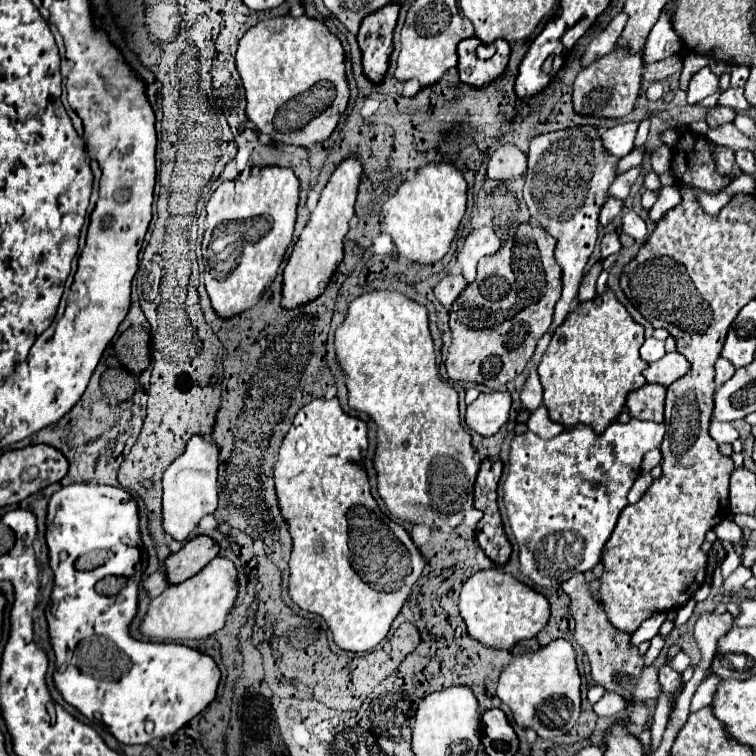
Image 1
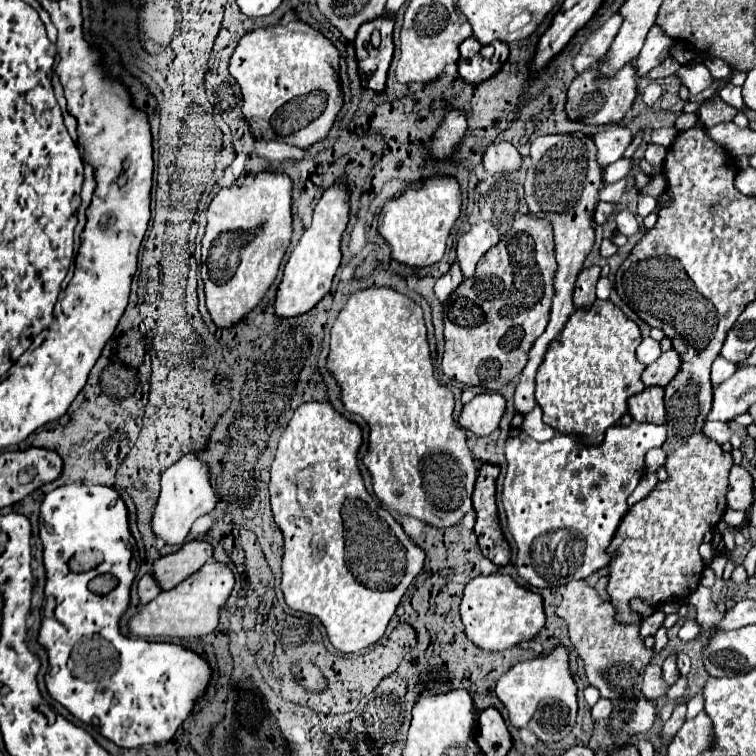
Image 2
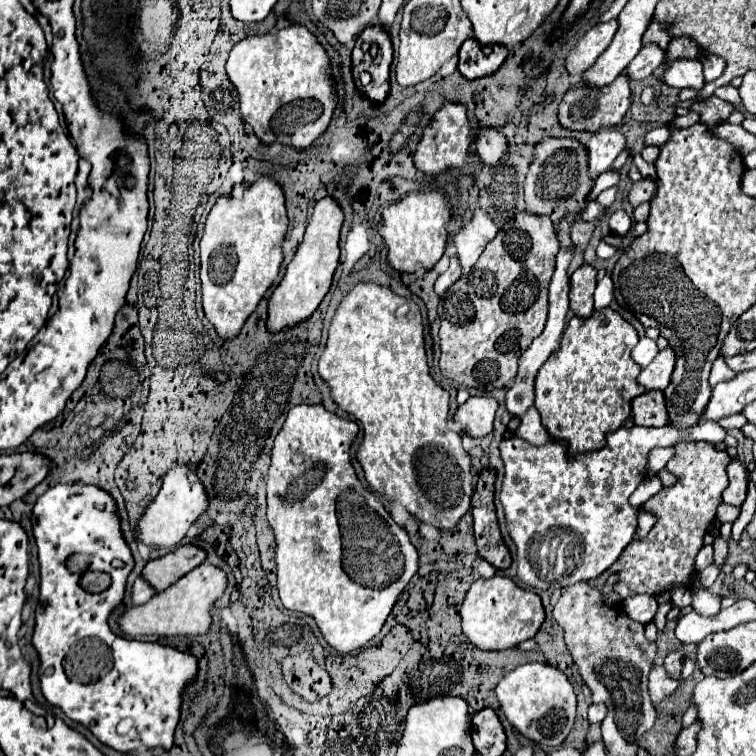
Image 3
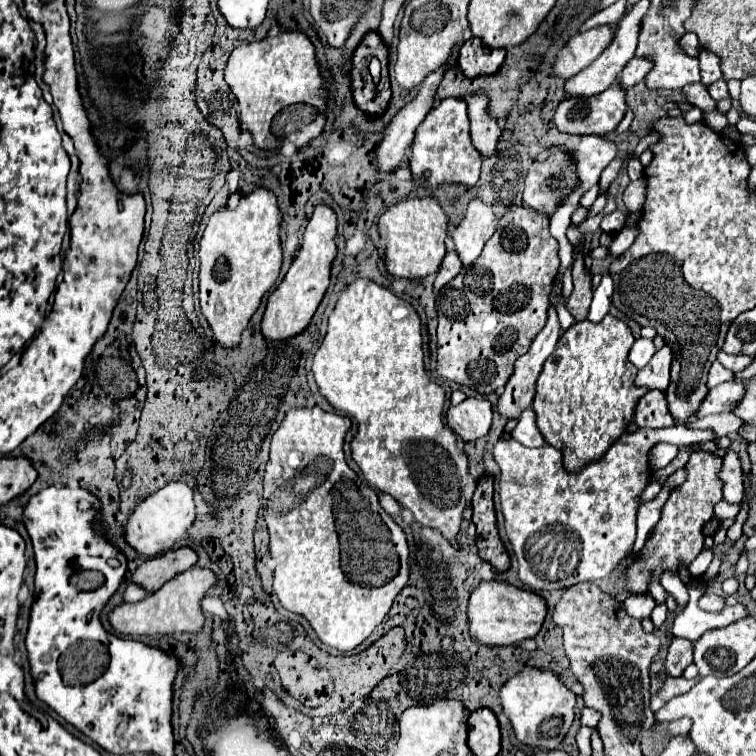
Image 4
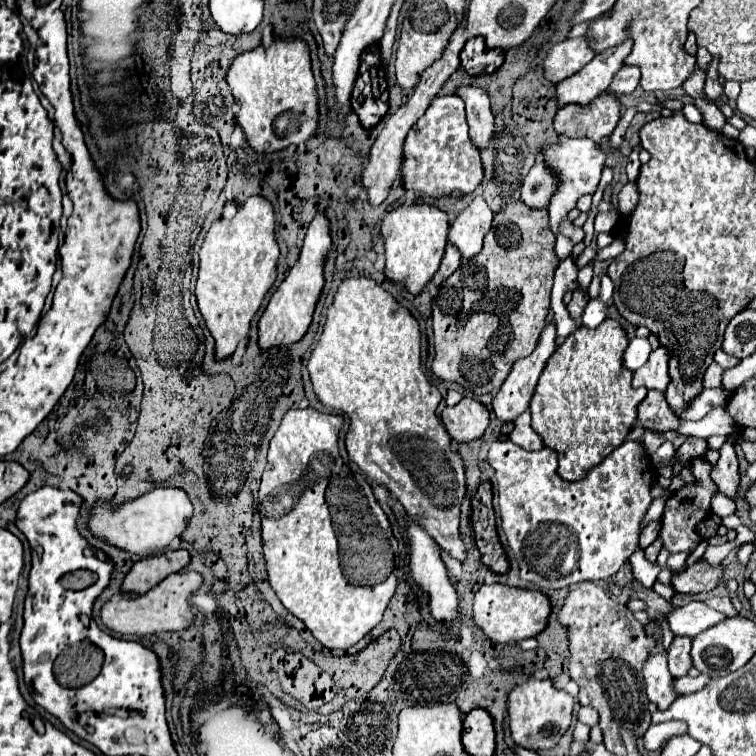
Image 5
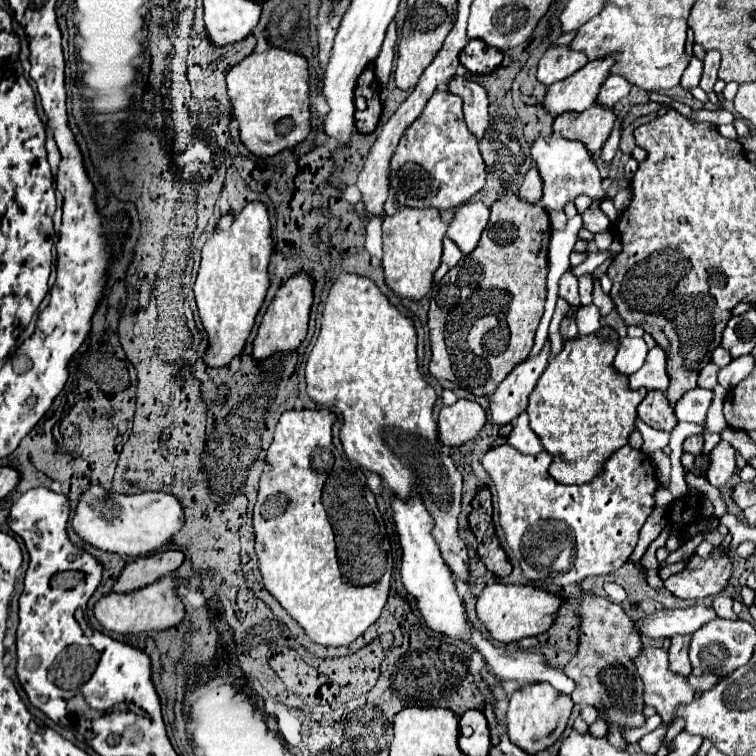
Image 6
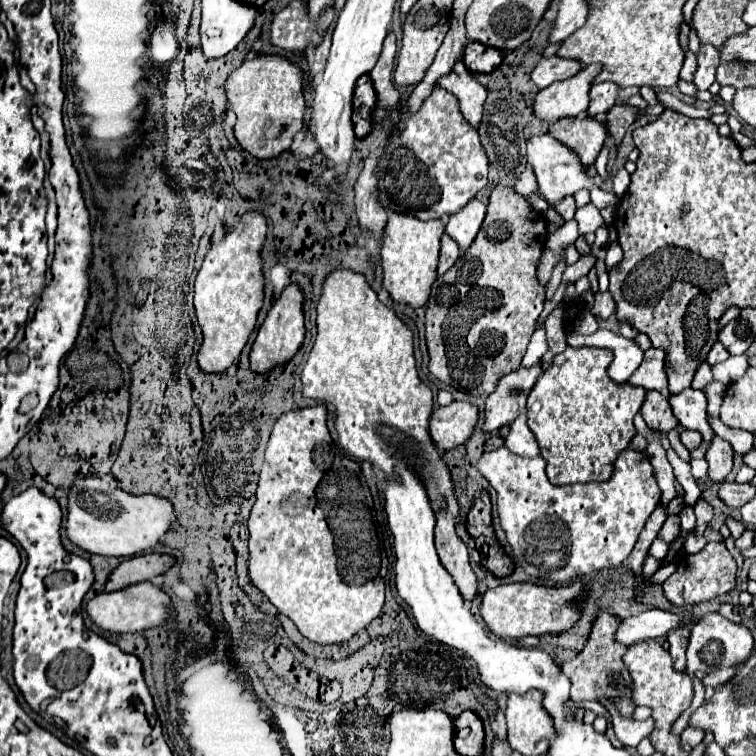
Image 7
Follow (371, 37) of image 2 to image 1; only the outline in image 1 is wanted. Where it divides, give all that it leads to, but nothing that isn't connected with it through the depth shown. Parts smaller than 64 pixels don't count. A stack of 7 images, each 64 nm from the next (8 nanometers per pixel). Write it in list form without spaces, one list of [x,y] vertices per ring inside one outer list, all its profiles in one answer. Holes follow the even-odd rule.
[[[388,4],[380,12],[364,18],[358,30],[358,46],[362,52],[364,76],[378,84],[384,80],[392,54],[392,32],[398,18],[398,4]]]

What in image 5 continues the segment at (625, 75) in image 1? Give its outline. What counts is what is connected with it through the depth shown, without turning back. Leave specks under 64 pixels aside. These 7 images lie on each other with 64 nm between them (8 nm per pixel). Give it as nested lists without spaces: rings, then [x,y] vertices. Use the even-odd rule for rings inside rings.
[[[604,92],[592,104],[568,104],[560,108],[554,118],[554,130],[568,138],[590,138],[600,146],[612,134],[618,120],[620,102],[616,96]]]

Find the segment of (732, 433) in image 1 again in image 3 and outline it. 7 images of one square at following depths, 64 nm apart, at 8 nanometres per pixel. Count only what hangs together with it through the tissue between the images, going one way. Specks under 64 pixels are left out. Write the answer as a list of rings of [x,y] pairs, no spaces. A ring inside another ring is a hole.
[[[704,420],[702,426],[692,428],[620,428],[608,434],[608,444],[602,450],[586,452],[576,458],[566,454],[564,442],[548,440],[548,444],[532,446],[522,438],[506,438],[500,442],[500,458],[504,462],[506,474],[502,480],[500,502],[508,502],[508,518],[506,526],[510,538],[518,550],[518,578],[530,586],[540,590],[566,588],[570,584],[592,580],[604,574],[622,554],[622,550],[632,542],[636,532],[636,508],[630,506],[628,498],[638,488],[638,484],[646,478],[646,456],[654,446],[674,446],[678,440],[702,440],[702,442],[722,442],[726,438],[726,430],[716,422]]]

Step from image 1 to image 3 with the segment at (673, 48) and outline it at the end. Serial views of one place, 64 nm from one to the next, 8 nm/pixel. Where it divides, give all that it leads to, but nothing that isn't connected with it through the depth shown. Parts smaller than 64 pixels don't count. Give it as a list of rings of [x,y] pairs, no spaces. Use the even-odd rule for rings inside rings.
[[[652,44],[644,46],[640,50],[640,54],[628,64],[628,68],[624,70],[624,74],[630,78],[630,80],[644,80],[648,78],[662,62],[664,58],[664,52]]]

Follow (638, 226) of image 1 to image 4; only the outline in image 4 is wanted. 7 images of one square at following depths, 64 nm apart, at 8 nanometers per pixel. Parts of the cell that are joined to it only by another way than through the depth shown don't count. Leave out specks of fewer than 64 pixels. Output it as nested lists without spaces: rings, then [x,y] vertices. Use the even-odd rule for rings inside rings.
[[[614,210],[612,214],[608,214],[608,216],[602,218],[600,230],[608,232],[608,234],[614,234],[614,232],[620,232],[624,228],[624,222],[626,222],[626,214],[620,212],[620,210]]]

